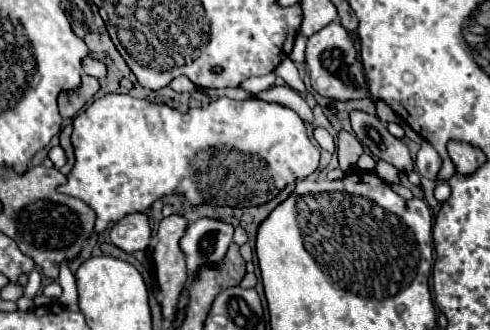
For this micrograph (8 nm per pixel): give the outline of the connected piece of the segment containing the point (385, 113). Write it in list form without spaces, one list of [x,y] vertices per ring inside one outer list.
[[[378,100],[376,104],[376,114],[382,122],[400,122],[400,117],[395,114],[389,106],[382,100]]]

